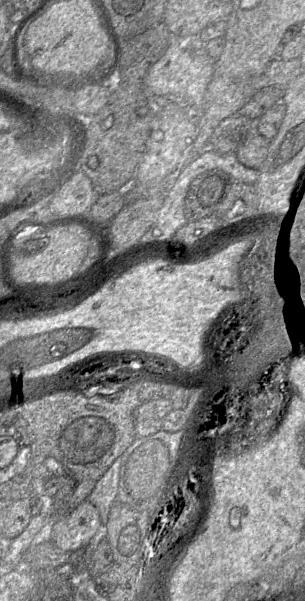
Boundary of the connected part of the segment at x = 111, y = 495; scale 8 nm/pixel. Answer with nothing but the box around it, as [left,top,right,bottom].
[87,457,121,525]

